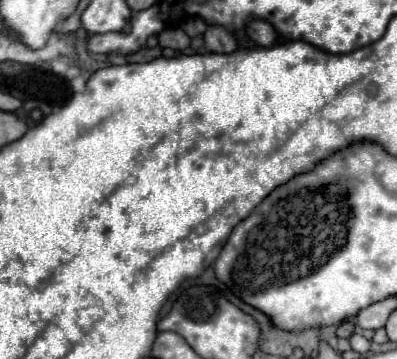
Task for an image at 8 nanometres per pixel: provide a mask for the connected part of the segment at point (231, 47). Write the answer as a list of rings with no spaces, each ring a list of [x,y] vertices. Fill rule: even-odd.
[[[208,25],[206,33],[204,33],[204,41],[206,41],[206,49],[214,51],[214,53],[232,53],[236,51],[236,41],[232,37],[232,33],[220,25]]]

